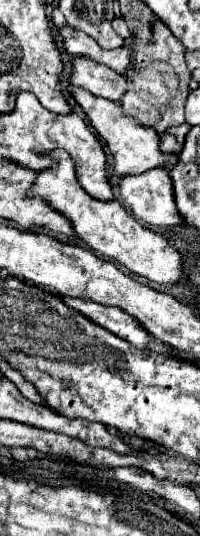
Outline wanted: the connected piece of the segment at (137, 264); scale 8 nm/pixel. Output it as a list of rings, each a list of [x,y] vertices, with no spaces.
[[[56,149],[56,153],[52,153],[52,161],[56,161],[56,167],[38,173],[32,189],[28,189],[30,197],[42,197],[52,209],[56,209],[62,217],[66,217],[72,223],[74,233],[88,247],[124,265],[132,273],[156,283],[174,283],[180,279],[182,257],[172,245],[168,245],[168,241],[162,235],[142,227],[118,201],[98,201],[94,197],[88,197],[88,193],[84,193],[84,189],[76,181],[74,165],[66,151]]]

